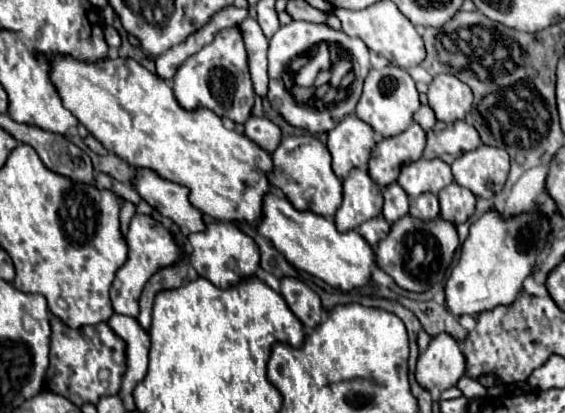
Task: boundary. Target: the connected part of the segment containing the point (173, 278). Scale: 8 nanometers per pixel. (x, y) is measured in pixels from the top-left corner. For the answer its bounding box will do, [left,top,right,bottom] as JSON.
[137,260,189,332]

